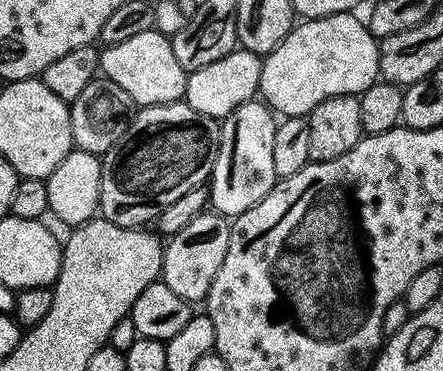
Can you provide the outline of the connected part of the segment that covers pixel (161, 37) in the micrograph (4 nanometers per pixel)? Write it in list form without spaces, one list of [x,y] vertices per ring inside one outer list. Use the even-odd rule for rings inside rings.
[[[157,30],[148,34],[136,34],[133,38],[126,39],[125,42],[105,45],[100,52],[100,72],[101,75],[108,77],[112,82],[116,82],[116,86],[121,86],[128,94],[128,98],[132,98],[135,105],[138,106],[147,104],[176,104],[186,94],[186,77],[188,72],[176,60],[171,37],[165,36],[163,32]]]

